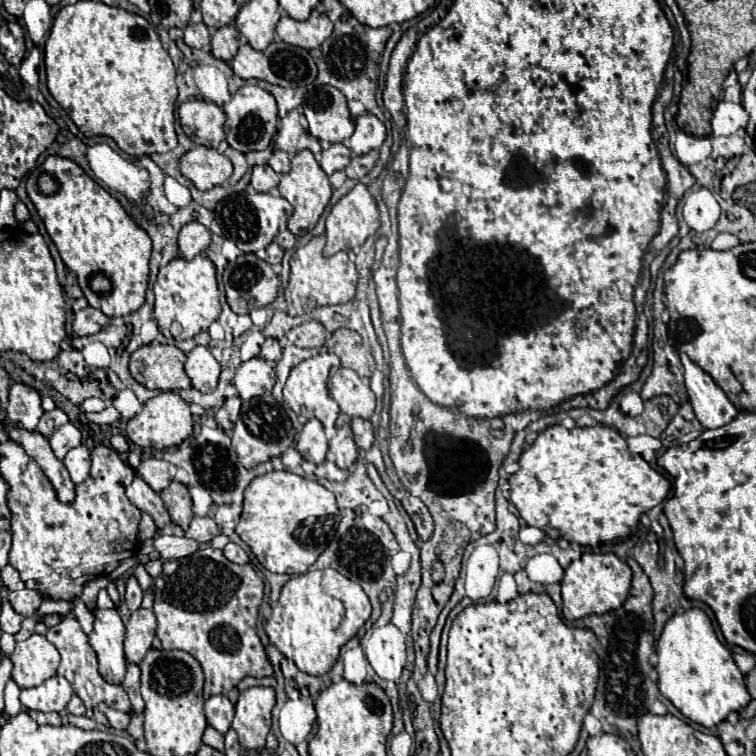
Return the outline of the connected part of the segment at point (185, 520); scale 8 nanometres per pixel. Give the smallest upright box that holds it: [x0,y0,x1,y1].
[161,482,193,530]

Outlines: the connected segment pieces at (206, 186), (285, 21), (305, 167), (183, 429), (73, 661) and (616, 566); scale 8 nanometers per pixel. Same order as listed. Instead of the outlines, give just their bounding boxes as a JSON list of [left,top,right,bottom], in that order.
[[181,146,233,190],[277,10,333,50],[279,150,333,236],[127,392,193,450],[45,618,131,712],[561,552,631,622]]

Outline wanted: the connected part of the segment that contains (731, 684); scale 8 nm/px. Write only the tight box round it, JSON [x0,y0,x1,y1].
[655,608,751,728]

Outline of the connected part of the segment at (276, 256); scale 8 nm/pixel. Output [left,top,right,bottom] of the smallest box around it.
[266,242,284,264]

